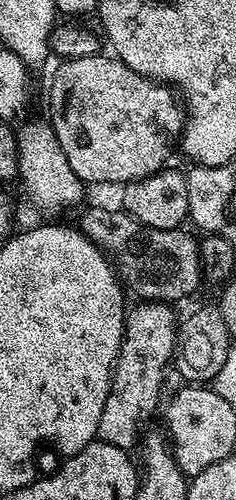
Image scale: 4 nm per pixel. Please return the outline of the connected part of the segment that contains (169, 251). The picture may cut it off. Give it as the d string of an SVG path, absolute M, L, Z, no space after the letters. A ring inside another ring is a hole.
M121 208L90 209L82 217L80 228L97 249L102 250L102 256L114 266L114 272L119 281L127 290L130 289L142 301L161 301L175 303L190 297L197 291L198 285L203 284L202 264L198 254L199 242L193 241L188 234L182 233L181 228L176 229L150 229L135 221L129 213Z

